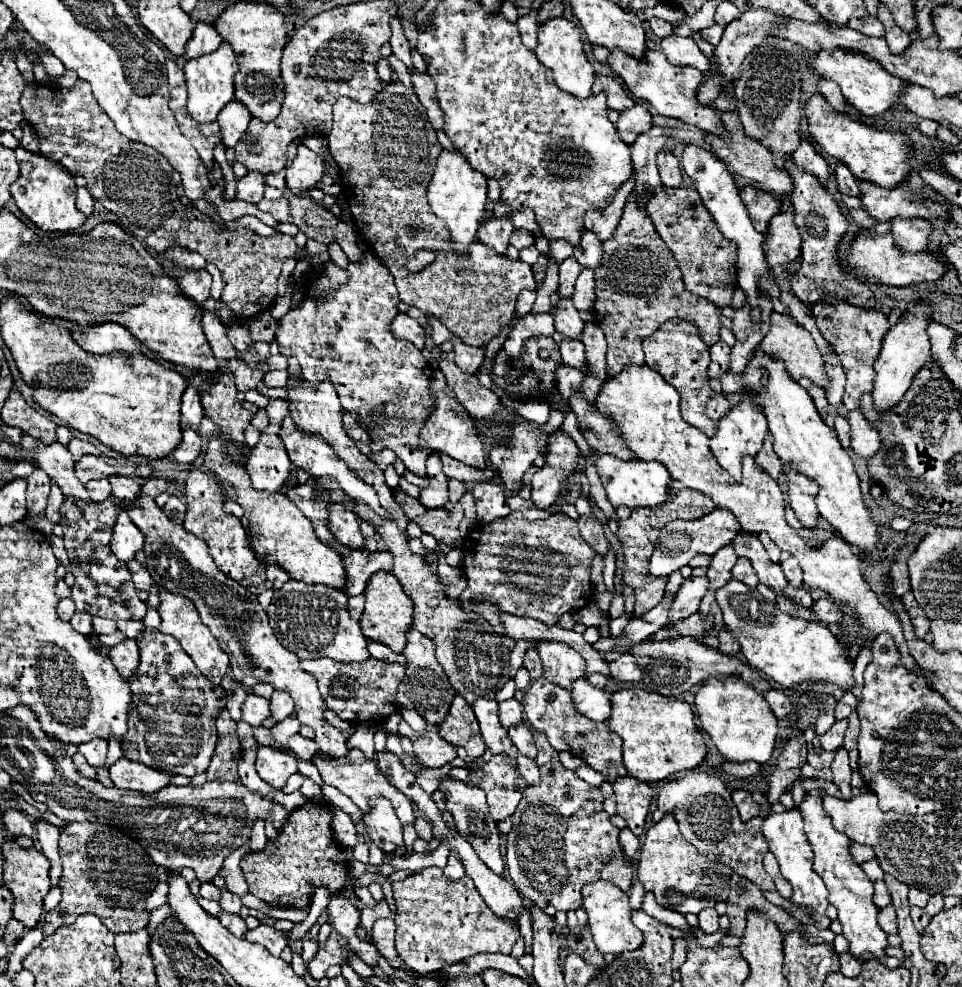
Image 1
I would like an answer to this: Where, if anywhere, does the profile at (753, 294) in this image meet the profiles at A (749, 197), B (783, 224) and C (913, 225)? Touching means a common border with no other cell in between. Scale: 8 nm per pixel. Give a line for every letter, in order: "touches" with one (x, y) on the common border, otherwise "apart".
A: touches (748, 213)
B: touches (763, 251)
C: apart

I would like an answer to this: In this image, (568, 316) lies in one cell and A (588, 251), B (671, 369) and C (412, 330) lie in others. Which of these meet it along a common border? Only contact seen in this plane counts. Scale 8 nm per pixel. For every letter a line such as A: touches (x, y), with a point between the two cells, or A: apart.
A: apart
B: apart
C: apart

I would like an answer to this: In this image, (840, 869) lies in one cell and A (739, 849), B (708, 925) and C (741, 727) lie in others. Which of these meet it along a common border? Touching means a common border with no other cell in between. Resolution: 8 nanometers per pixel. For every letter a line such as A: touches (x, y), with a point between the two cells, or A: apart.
A: apart
B: apart
C: apart

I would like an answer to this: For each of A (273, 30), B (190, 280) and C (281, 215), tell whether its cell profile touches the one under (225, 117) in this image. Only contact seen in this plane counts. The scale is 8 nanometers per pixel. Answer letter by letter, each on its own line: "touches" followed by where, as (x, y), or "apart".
A: touches (245, 107)
B: apart
C: apart

